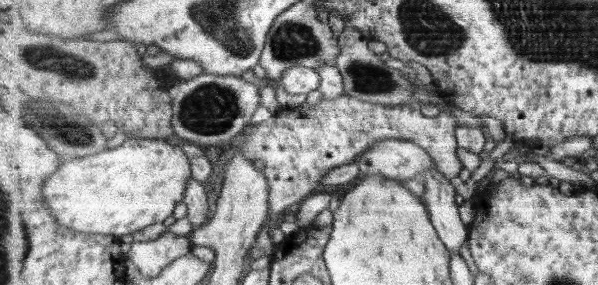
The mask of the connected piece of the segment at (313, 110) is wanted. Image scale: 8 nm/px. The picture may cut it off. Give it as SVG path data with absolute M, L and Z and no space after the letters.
M344 94L336 100L322 99L315 105L304 102L286 116L276 118L274 114L266 122L251 124L243 134L247 140L245 144L239 145L238 141L244 141L240 136L232 143L232 150L235 155L242 155L250 161L264 162L270 186L269 204L273 216L279 218L286 208L301 204L316 192L319 182L332 169L357 162L366 150L381 140L400 139L418 143L434 158L441 173L449 179L460 176L464 166L456 154L458 127L458 119L450 111L428 117L412 105L381 105Z

